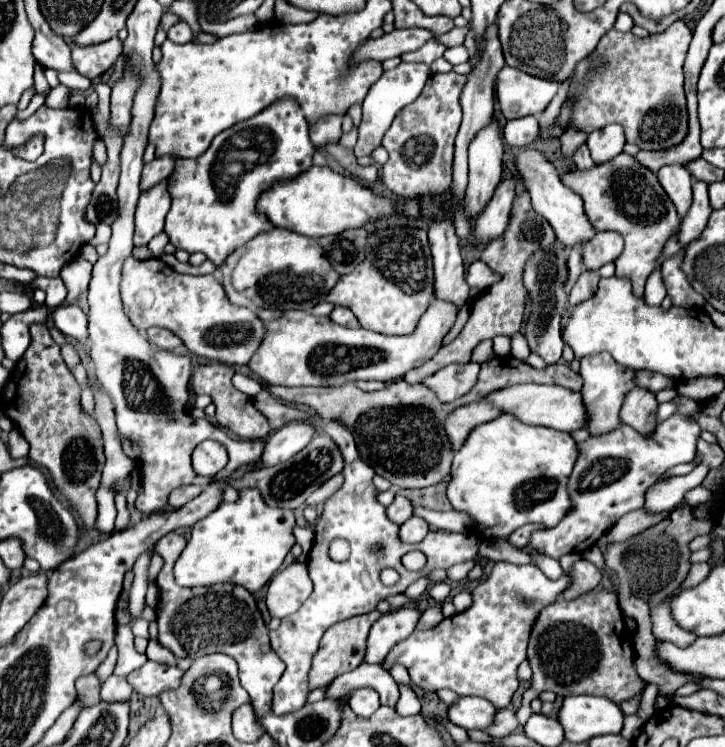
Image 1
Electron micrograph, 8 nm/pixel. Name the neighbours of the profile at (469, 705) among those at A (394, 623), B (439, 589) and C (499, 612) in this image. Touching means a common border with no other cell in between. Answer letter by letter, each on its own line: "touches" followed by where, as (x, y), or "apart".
A: apart
B: apart
C: touches (481, 697)

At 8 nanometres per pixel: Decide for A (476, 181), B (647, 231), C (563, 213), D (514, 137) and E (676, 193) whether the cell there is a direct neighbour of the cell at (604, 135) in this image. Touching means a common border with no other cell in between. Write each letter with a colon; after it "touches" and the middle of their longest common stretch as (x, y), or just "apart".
A: apart
B: touches (609, 159)
C: apart
D: apart
E: apart

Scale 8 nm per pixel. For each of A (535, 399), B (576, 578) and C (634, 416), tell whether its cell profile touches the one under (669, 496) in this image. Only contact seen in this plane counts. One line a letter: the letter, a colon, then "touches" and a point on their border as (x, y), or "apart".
A: apart
B: apart
C: apart

